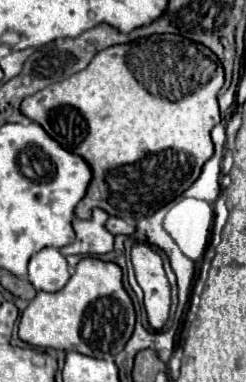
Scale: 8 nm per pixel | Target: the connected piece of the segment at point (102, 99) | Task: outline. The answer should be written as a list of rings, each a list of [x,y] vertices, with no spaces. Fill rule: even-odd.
[[[154,34],[98,52],[84,70],[28,96],[22,102],[22,112],[90,164],[92,182],[76,206],[78,218],[92,218],[92,208],[98,206],[110,216],[140,220],[188,190],[214,154],[210,130],[220,122],[216,96],[222,86],[224,68],[210,48],[178,34]]]

